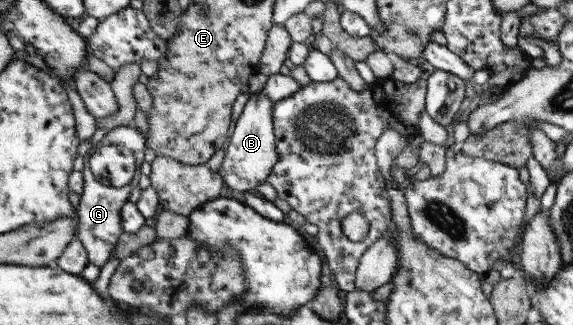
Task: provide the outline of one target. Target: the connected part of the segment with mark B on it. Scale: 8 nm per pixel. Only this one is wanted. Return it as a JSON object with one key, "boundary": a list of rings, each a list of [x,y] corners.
{"boundary":[[[258,91],[251,94],[241,115],[235,120],[235,128],[224,147],[223,162],[218,170],[224,184],[239,192],[253,191],[255,186],[265,182],[271,175],[278,155],[274,145],[271,121],[272,104]]]}

